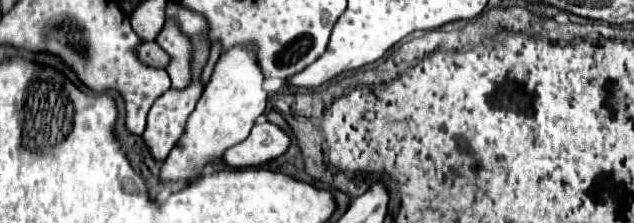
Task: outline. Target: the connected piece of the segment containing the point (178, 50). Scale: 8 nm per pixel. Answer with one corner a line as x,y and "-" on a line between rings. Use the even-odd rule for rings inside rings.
168,18
164,28
160,30
160,34
156,36
156,42
170,56
166,72
172,80
172,88
182,90
182,88
190,86
194,46
192,46
192,40
186,34
182,34
178,22

